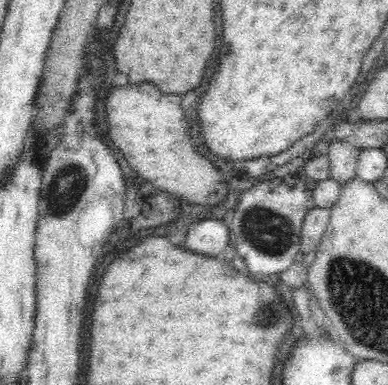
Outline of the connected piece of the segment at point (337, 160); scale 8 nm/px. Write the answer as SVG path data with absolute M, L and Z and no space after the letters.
M334 138L328 149L331 165L331 178L345 184L356 178L357 157L359 148L352 147L346 140Z

